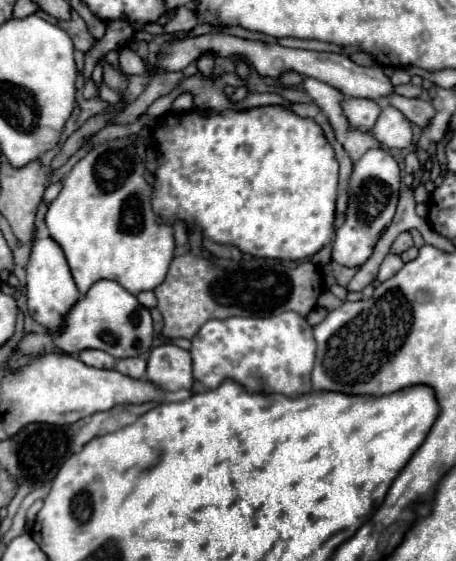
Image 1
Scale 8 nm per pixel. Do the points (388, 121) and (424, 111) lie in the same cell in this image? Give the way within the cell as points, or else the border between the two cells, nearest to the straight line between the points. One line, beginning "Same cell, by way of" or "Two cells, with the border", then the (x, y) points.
Two cells, with the border (385, 103), (390, 104), (392, 105), (392, 107), (396, 107), (396, 109), (402, 111), (402, 113), (410, 120), (410, 123), (413, 123), (413, 125)

